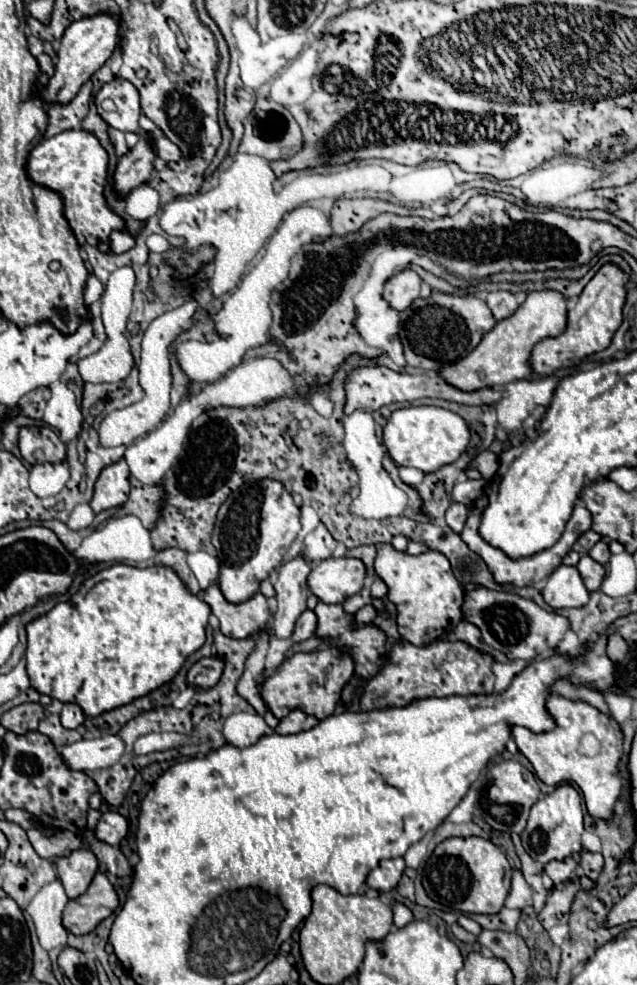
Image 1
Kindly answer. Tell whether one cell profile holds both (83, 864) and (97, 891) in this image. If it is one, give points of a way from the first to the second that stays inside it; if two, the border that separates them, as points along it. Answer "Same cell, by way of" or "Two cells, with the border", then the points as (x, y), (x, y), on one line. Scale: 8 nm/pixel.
Two cells, with the border (69, 899), (78, 898), (78, 896), (84, 894), (90, 882), (92, 882), (92, 878), (101, 869)

